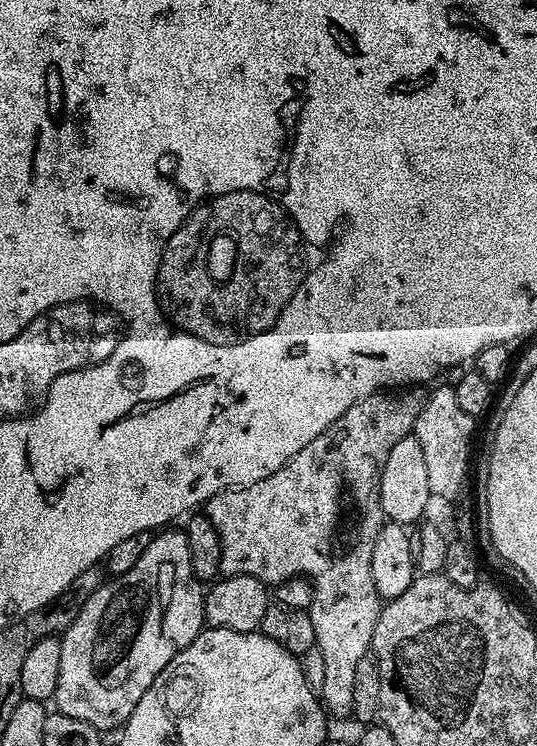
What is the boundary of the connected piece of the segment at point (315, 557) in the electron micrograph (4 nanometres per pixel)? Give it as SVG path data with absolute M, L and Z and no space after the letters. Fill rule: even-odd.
M385 390L370 394L370 398L362 398L362 402L354 402L354 406L350 406L350 410L346 410L346 414L342 414L342 418L338 418L333 424L326 426L326 430L322 430L322 434L318 434L318 438L314 438L314 442L302 446L302 450L298 450L298 454L294 454L294 458L290 458L290 462L286 462L286 466L274 470L274 474L270 474L270 478L262 478L244 488L228 488L225 492L214 494L214 498L210 498L206 505L206 514L210 518L210 522L214 522L214 530L218 530L218 538L222 542L220 571L224 576L253 576L269 586L281 584L283 580L291 576L307 576L311 580L314 586L314 602L310 609L310 615L314 622L316 647L319 648L322 662L326 665L318 695L329 717L346 716L348 718L352 716L354 674L358 670L358 658L369 655L374 626L380 617L382 601L379 594L376 593L372 577L374 541L378 538L378 530L382 530L382 526L386 522L384 511L380 505L380 467L386 462L392 447L397 442L402 442L402 438L409 436L415 429L416 419L422 410L425 399L425 393L420 390Z

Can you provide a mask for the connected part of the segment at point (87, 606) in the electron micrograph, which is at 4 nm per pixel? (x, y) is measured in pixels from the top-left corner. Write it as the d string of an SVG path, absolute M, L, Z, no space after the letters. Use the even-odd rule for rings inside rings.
M160 530L153 535L150 546L146 546L146 551L142 554L142 558L138 558L134 570L130 570L130 574L122 574L115 578L109 579L94 594L90 594L83 601L84 604L78 608L74 622L59 637L62 646L62 662L58 665L58 686L54 697L55 711L70 718L80 719L90 726L105 730L105 728L123 729L128 723L130 714L134 714L134 706L138 706L138 702L142 702L142 694L146 694L146 690L150 690L150 686L154 682L154 678L158 678L158 674L166 667L169 662L174 659L182 650L186 650L186 646L190 646L190 642L194 642L194 638L198 633L203 632L206 627L204 619L204 593L205 585L194 574L194 566L190 566L190 546L188 539L183 530L177 532L168 532L172 530Z

